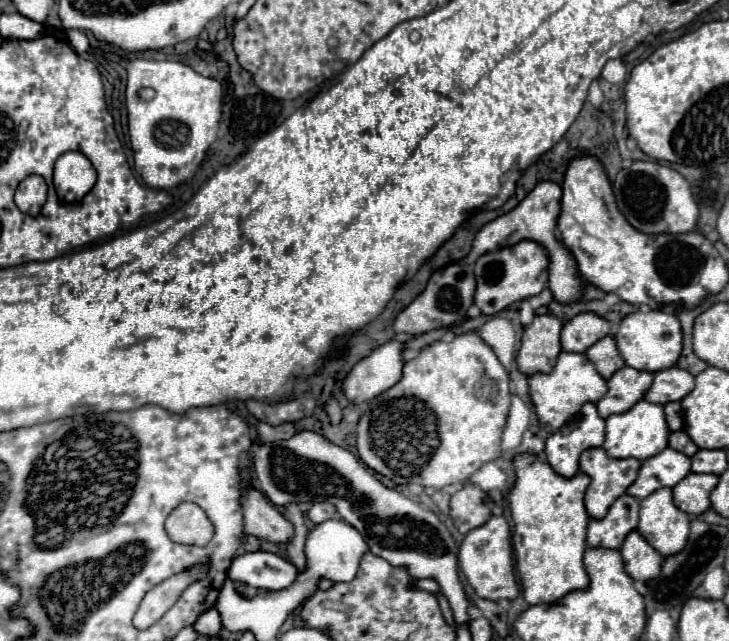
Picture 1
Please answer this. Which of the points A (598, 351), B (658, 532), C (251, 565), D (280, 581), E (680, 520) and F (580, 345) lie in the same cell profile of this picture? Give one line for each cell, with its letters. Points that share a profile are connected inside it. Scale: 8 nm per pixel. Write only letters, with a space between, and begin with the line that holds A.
A
B E
C D
F

